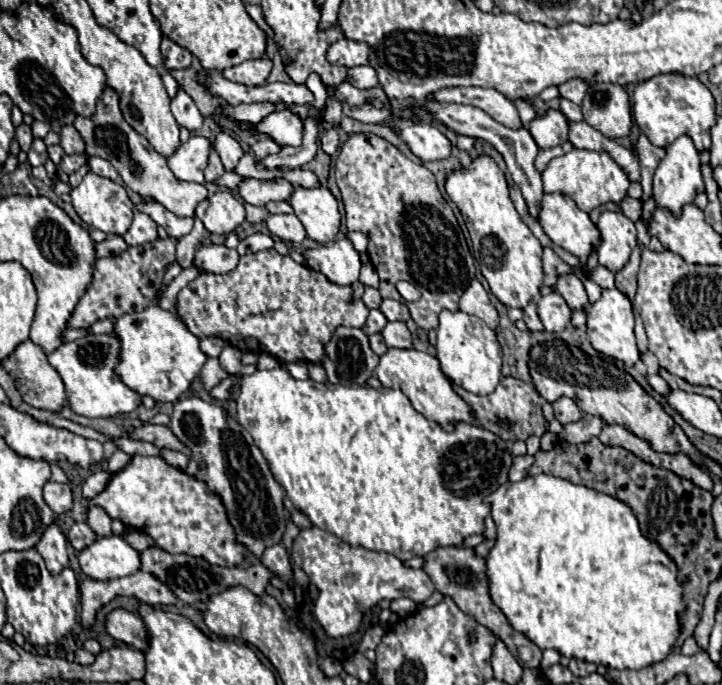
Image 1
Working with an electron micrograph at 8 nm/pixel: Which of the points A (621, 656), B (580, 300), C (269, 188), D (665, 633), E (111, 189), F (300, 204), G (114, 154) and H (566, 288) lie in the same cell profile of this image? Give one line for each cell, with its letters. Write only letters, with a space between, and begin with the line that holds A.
A D
B H
C
E
F
G

